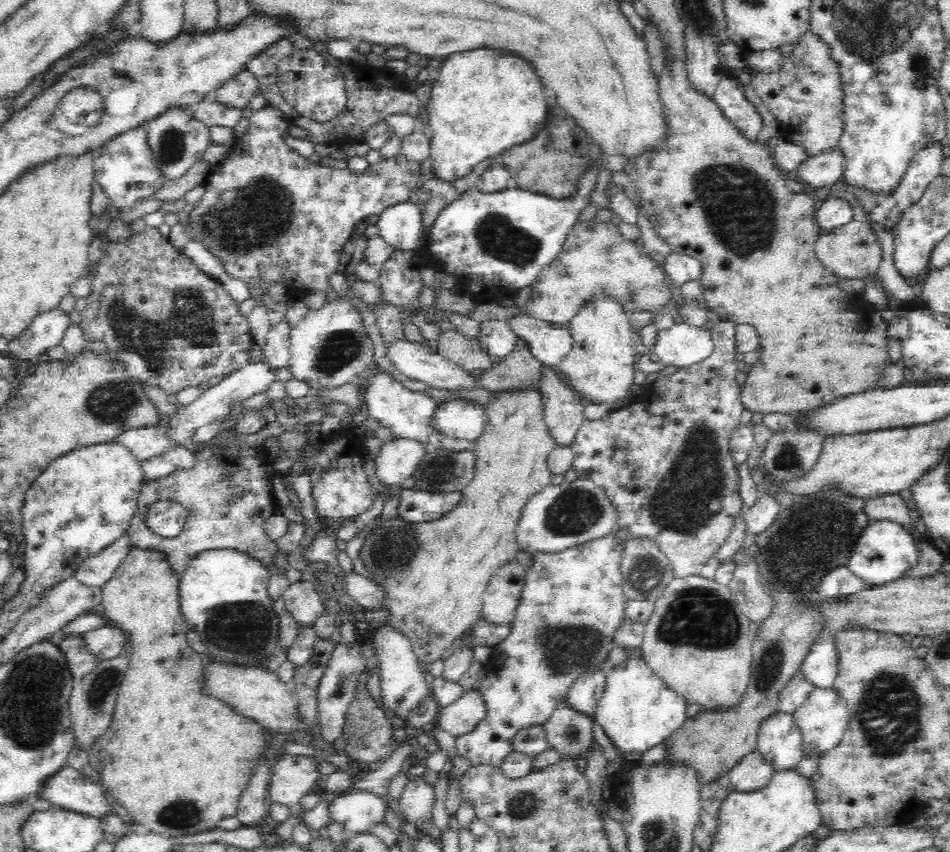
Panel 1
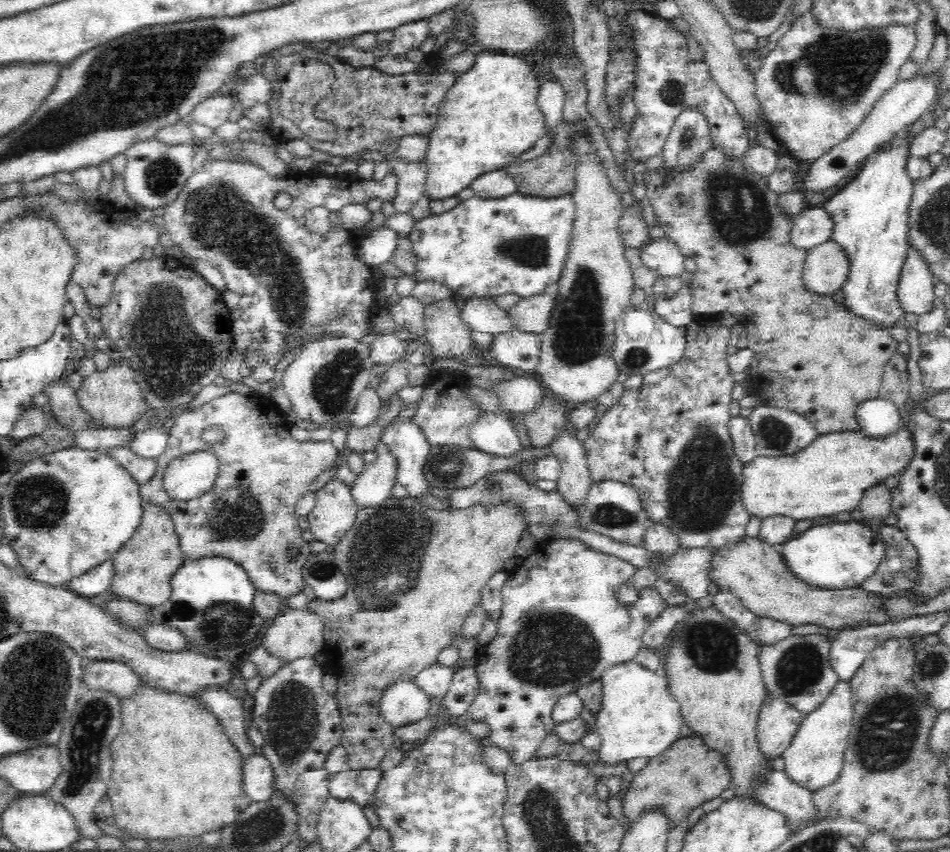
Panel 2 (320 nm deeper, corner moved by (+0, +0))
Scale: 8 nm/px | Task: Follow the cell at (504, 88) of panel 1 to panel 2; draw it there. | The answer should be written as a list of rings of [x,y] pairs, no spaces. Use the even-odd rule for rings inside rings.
[[[478,52],[472,68],[456,77],[455,83],[447,90],[447,93],[439,106],[436,124],[427,136],[429,138],[426,152],[428,173],[424,195],[426,195],[430,201],[458,196],[461,191],[472,185],[472,182],[476,180],[476,177],[488,172],[494,172],[494,170],[501,170],[505,165],[508,165],[508,162],[512,162],[512,160],[516,161],[516,158],[518,158],[522,152],[533,147],[534,144],[548,132],[543,112],[540,110],[537,103],[541,82],[538,81],[539,78],[536,78],[536,74],[537,73],[532,72],[532,68],[528,62],[520,59],[520,57],[518,58],[516,55]]]

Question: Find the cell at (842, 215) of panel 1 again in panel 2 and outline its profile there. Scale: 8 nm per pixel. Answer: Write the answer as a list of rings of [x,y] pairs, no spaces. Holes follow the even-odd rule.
[[[811,207],[794,218],[791,242],[794,246],[809,251],[824,241],[831,240],[834,226],[831,214],[824,207]]]

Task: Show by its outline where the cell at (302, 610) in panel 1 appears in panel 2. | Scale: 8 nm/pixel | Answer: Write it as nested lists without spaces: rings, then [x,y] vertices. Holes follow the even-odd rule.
[[[284,606],[262,640],[263,646],[284,663],[297,657],[314,657],[325,646],[324,621],[312,609]]]

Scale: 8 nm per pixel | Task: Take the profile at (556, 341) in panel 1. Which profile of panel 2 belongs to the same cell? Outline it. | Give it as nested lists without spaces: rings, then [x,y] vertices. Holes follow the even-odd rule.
[[[492,299],[466,300],[461,308],[461,319],[474,332],[498,335],[516,330],[516,325],[511,324],[507,310],[500,309]]]

